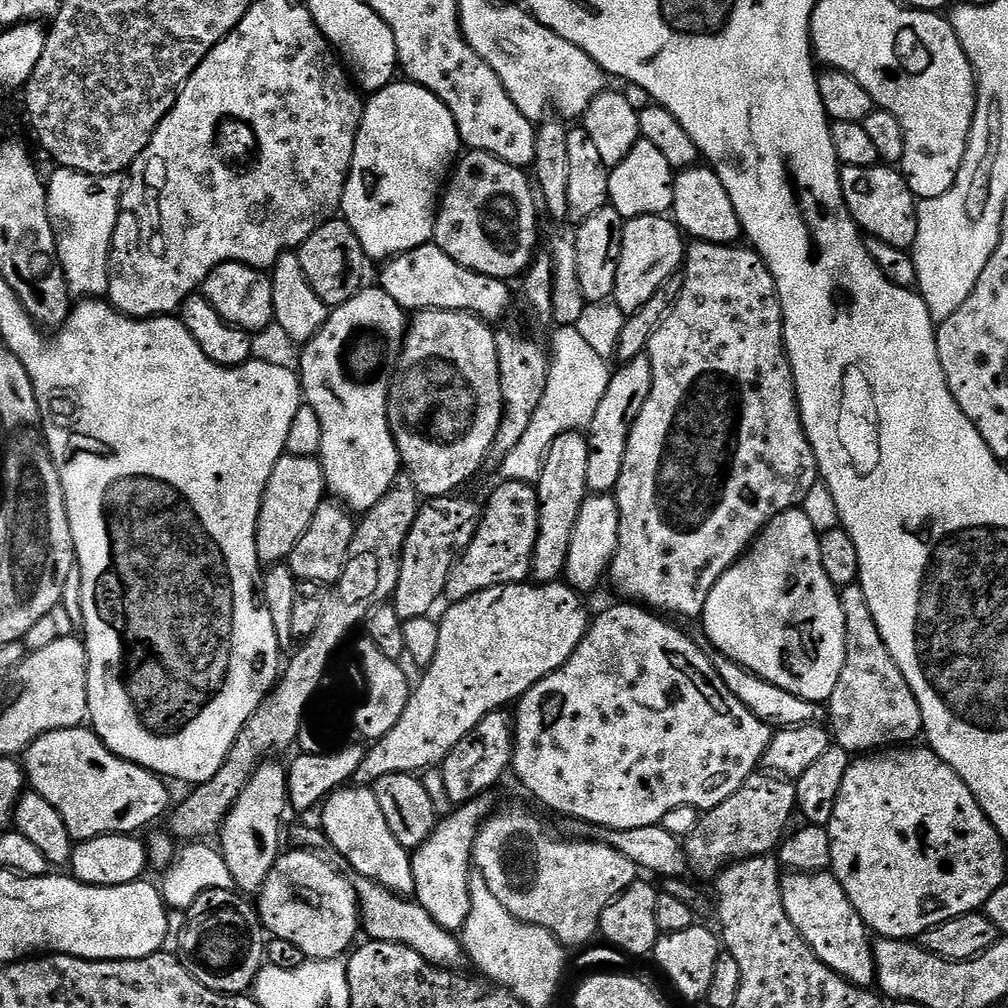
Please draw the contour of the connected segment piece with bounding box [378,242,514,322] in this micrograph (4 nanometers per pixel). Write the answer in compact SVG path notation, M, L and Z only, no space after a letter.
M434 242L418 246L401 256L393 256L383 265L380 272L379 287L383 288L398 306L415 314L421 310L437 308L451 312L471 312L485 322L500 320L508 312L508 307L514 304L514 296L509 285L503 280L478 274L466 266L458 266Z

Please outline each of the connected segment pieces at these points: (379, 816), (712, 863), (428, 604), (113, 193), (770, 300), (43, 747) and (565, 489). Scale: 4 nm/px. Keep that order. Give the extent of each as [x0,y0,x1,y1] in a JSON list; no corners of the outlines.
[[319,786,416,897],[683,774,797,877],[390,494,481,620],[47,167,122,298],[610,242,818,617],[22,726,170,842],[531,431,590,584]]

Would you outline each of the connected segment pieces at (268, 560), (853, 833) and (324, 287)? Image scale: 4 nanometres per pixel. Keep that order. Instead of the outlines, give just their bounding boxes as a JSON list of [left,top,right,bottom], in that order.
[[256,454,325,566],[826,746,1006,940],[298,218,370,310]]

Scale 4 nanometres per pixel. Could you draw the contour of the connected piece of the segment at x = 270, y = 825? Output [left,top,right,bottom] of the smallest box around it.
[218,762,289,893]

